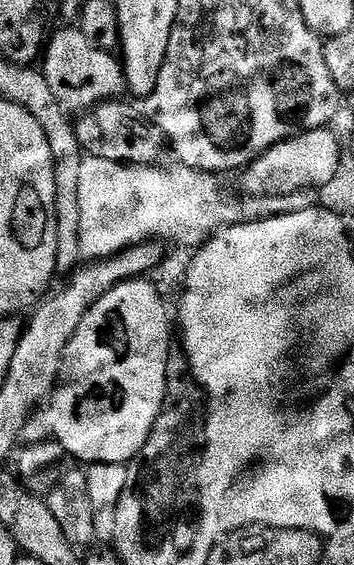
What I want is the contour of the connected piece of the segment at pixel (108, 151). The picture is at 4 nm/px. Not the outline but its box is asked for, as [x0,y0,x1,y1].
[74,99,169,165]

